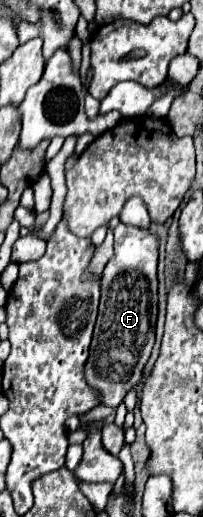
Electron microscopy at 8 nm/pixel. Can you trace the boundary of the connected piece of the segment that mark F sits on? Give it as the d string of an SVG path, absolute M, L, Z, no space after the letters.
M119 224L113 228L115 236L115 254L105 264L101 274L101 302L99 302L99 316L93 334L93 346L89 360L85 364L85 378L87 384L103 394L105 406L119 406L125 394L135 388L141 378L145 364L151 356L155 344L155 324L157 324L157 258L159 258L159 238L151 230L135 228L127 224Z

